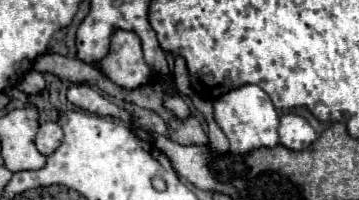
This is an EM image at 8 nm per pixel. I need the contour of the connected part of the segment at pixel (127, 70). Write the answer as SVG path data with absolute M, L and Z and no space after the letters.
M134 32L112 34L110 52L100 60L100 70L118 86L134 90L148 82L150 68L142 58L142 44Z

